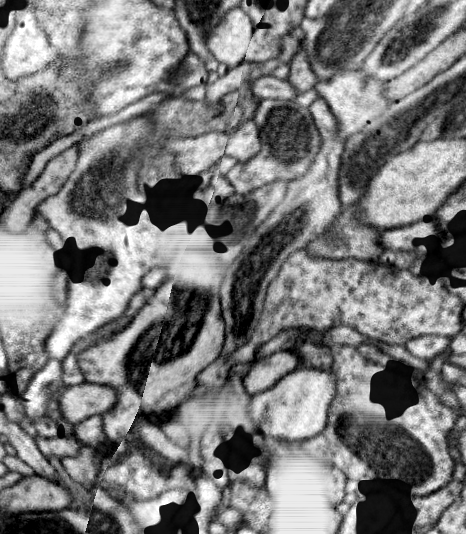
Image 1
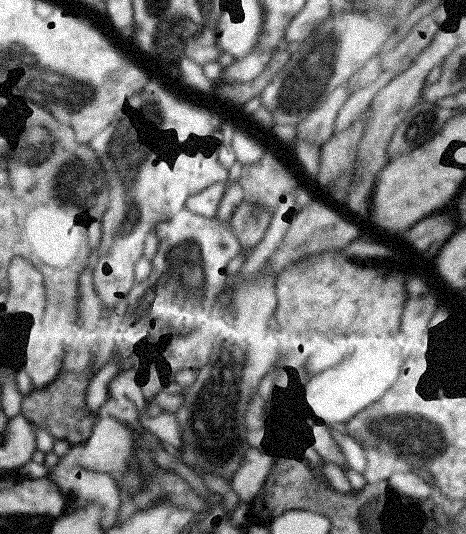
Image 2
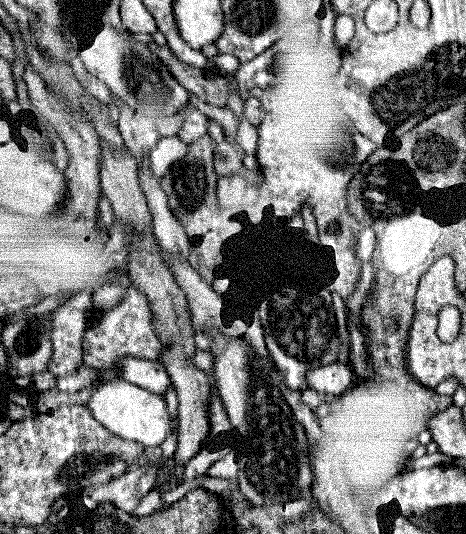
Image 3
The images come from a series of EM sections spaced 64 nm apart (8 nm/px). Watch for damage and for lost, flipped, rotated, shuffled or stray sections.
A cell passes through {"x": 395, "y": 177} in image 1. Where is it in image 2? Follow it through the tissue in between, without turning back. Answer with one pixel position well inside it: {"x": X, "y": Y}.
{"x": 430, "y": 179}

